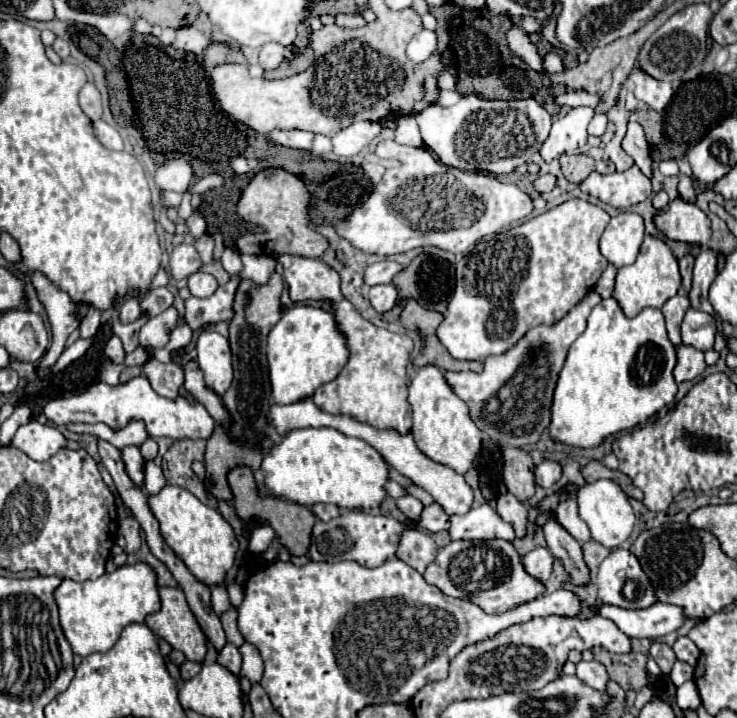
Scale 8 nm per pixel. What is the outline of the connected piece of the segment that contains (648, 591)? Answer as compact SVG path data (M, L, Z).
M616 548L600 564L598 600L620 608L648 608L658 598L638 558L630 550Z

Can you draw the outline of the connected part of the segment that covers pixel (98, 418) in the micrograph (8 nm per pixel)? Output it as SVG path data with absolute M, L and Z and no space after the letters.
M144 376L132 378L132 380L128 380L124 384L116 384L116 386L96 382L84 394L50 400L44 406L44 414L56 426L66 426L66 424L72 424L72 422L90 422L90 424L104 422L114 430L122 430L130 422L142 420L148 436L152 436L152 438L168 436L168 438L174 438L174 440L182 440L182 438L186 438L186 440L200 440L200 438L208 440L214 432L214 420L202 404L192 406L182 396L178 396L176 400L158 396L150 388L150 384Z

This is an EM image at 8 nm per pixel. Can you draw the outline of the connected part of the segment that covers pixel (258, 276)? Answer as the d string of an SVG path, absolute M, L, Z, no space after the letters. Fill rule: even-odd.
M240 254L244 268L240 271L240 278L250 278L256 284L262 284L272 274L276 262L270 256L254 256L254 254Z

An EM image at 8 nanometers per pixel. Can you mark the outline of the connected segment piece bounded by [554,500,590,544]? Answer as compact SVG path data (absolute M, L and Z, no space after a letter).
M566 500L558 506L556 510L556 522L560 522L560 526L564 526L564 530L568 530L572 534L572 538L576 538L580 544L590 540L590 530L586 526L586 522L578 516L578 506L576 500Z

